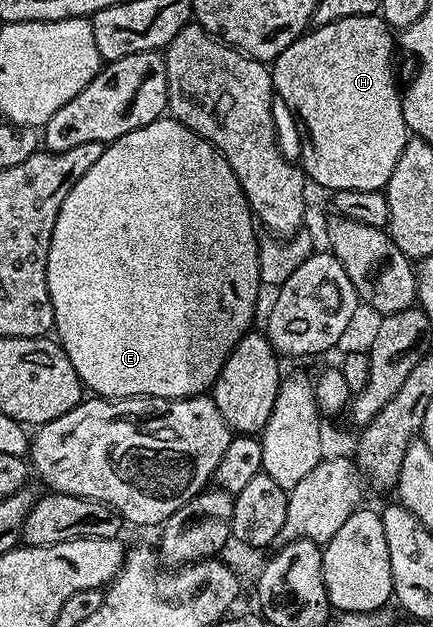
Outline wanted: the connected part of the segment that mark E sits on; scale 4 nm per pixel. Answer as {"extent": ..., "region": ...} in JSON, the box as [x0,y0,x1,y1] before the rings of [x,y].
{"extent":[47,115,261,399],"region":[[[164,115],[158,121],[149,123],[137,131],[129,131],[129,135],[121,135],[121,139],[110,142],[104,148],[101,159],[97,159],[97,163],[93,163],[93,167],[89,167],[89,171],[85,171],[85,175],[81,175],[81,179],[77,179],[77,183],[73,183],[69,195],[65,195],[65,203],[61,203],[61,211],[57,211],[57,219],[53,223],[53,239],[49,243],[49,259],[47,260],[47,286],[49,287],[49,299],[53,303],[53,311],[55,312],[53,333],[59,344],[63,346],[69,363],[73,363],[75,373],[79,377],[79,380],[83,382],[84,386],[92,394],[108,399],[114,399],[116,397],[164,397],[165,399],[181,399],[182,397],[198,397],[206,394],[214,386],[217,375],[225,363],[225,359],[235,350],[235,344],[252,328],[251,320],[255,317],[255,304],[259,301],[259,289],[261,290],[261,282],[259,279],[260,238],[258,236],[255,237],[255,229],[257,230],[255,215],[251,212],[245,191],[241,191],[241,183],[237,183],[237,175],[233,175],[233,167],[229,167],[226,159],[204,137],[197,135],[192,129],[176,121],[174,117]]]}

